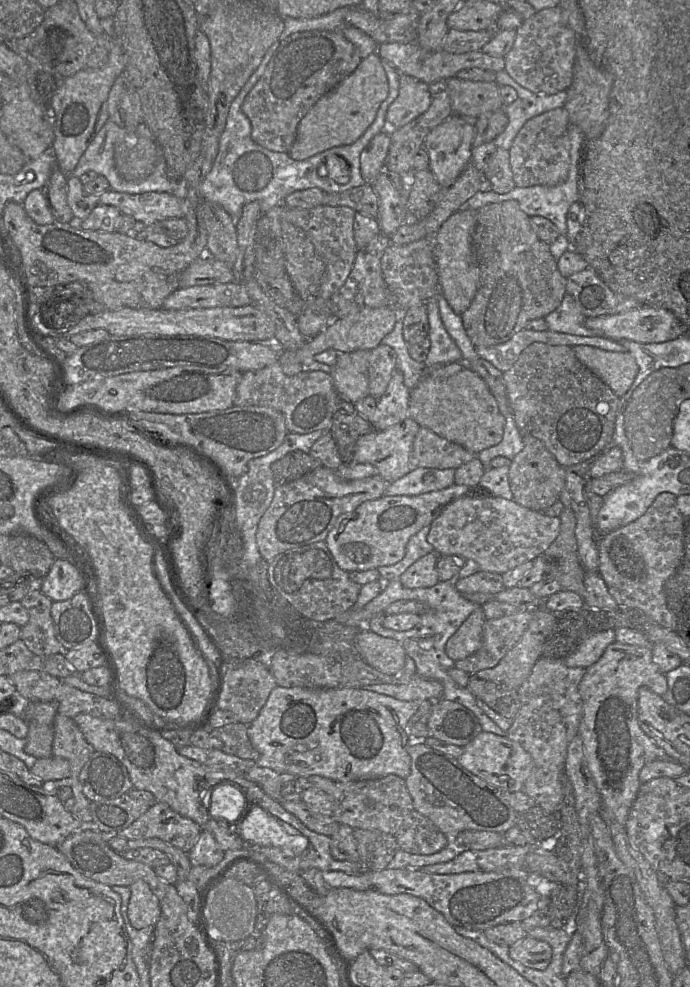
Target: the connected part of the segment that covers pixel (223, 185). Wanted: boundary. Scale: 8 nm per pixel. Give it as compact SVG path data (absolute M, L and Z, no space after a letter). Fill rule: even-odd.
M281 36L267 50L256 71L232 101L225 129L219 140L217 156L210 172L200 184L202 199L221 206L235 220L235 224L242 214L244 205L252 201L258 201L262 214L266 214L273 207L284 205L283 201L286 196L297 190L318 188L326 193L341 193L364 185L365 181L360 168L360 154L375 135L387 131L386 113L396 99L384 100L380 104L372 124L359 139L350 145L327 149L303 161L295 161L287 153L273 152L263 148L252 140L251 123L243 113L241 106L279 48L282 42ZM330 164L332 164L333 171L329 167Z

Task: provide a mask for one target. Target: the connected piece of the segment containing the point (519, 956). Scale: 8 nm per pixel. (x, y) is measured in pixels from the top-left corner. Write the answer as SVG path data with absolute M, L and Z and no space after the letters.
M527 936L509 947L509 956L528 968L543 971L551 962L552 948L544 941Z

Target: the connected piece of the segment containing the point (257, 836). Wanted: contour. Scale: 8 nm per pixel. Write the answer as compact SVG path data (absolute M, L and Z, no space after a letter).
M248 806L244 815L237 820L237 832L243 839L258 845L259 840L268 840L268 836L274 841L276 833L274 829L267 827L277 820L275 817L268 816L265 811L257 806Z

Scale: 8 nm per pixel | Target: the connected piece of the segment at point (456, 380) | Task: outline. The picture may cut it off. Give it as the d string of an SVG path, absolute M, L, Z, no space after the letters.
M469 368L448 378L422 378L410 391L408 418L476 456L482 450L499 444L505 428L505 418L489 387Z

